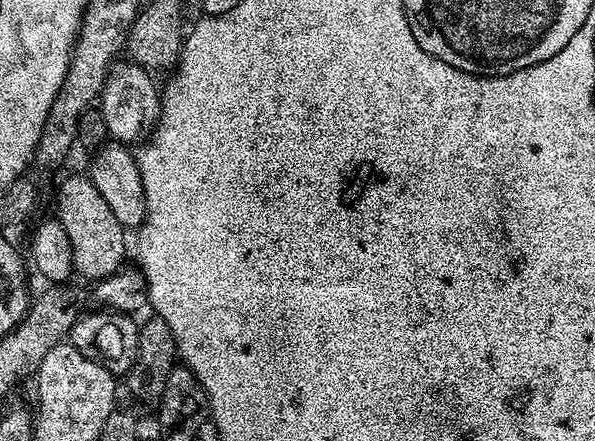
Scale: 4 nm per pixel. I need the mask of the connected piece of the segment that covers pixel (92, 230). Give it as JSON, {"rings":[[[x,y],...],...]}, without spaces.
{"rings":[[[90,176],[67,177],[59,185],[59,213],[57,219],[69,235],[69,247],[73,247],[75,273],[83,277],[104,279],[112,277],[124,268],[123,256],[129,253],[129,245],[123,242],[125,228],[105,203],[104,196],[91,181]]]}

